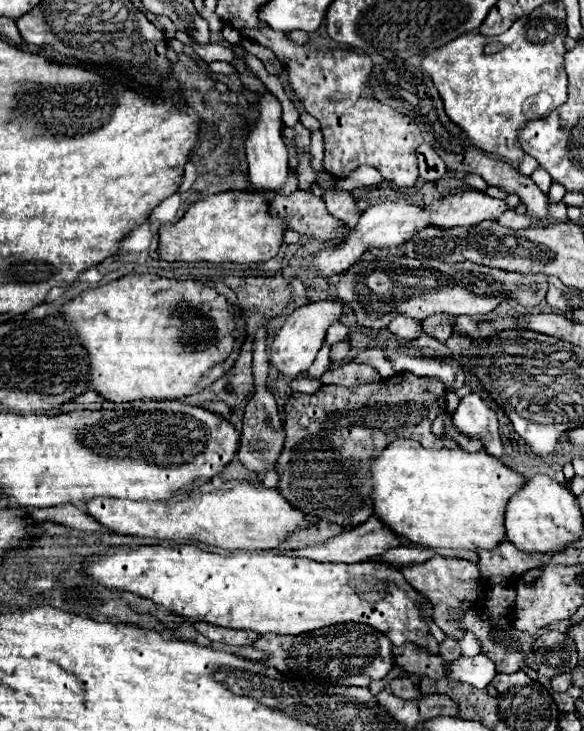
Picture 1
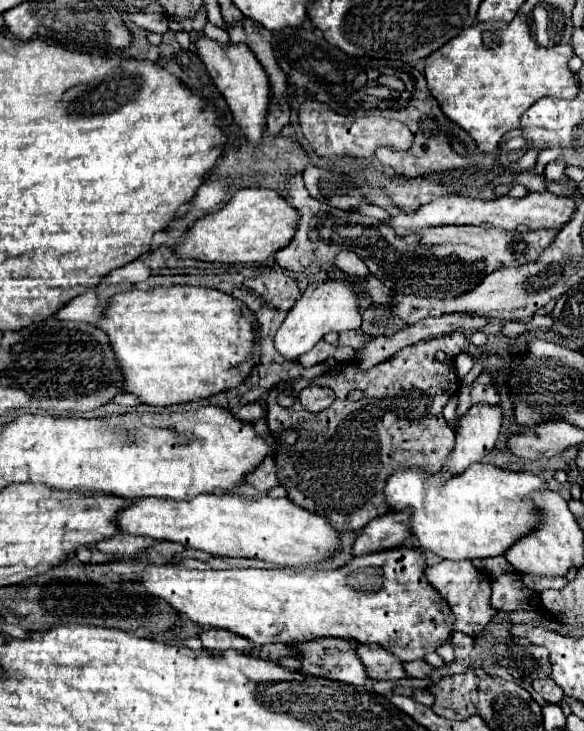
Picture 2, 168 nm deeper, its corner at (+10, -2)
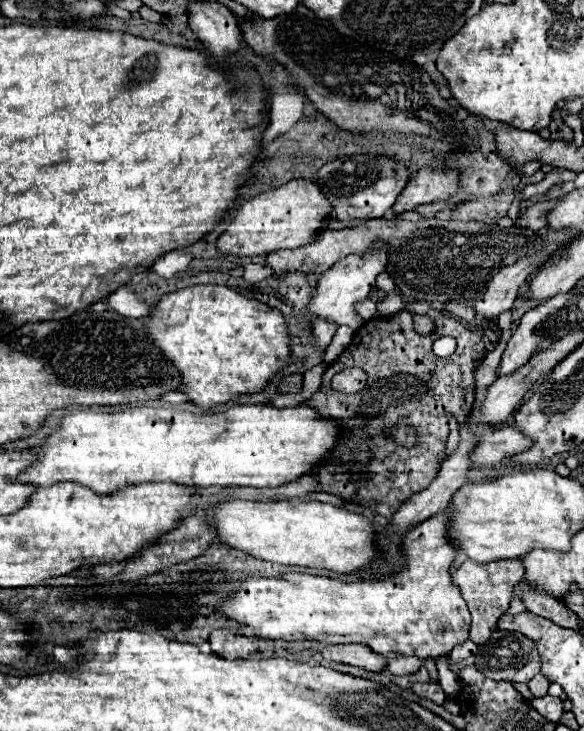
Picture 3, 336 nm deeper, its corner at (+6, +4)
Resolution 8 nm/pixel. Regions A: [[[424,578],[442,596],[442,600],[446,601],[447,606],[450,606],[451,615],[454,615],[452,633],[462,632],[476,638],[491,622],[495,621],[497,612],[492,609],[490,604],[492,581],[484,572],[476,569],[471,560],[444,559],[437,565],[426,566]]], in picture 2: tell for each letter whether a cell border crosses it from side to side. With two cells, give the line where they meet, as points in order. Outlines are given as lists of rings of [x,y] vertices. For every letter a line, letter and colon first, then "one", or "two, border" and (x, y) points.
A: one

